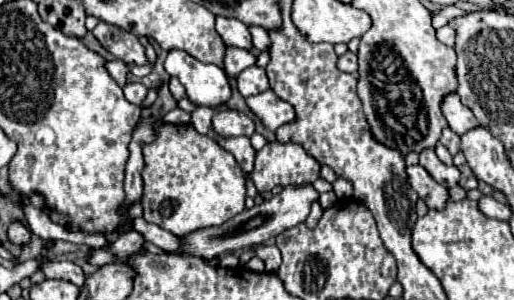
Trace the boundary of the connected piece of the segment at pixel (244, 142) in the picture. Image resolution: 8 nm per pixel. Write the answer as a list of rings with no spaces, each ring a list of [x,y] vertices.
[[[215,133],[215,141],[227,149],[241,165],[241,169],[245,173],[253,171],[253,157],[255,157],[255,149],[249,143],[249,137],[221,137]]]

